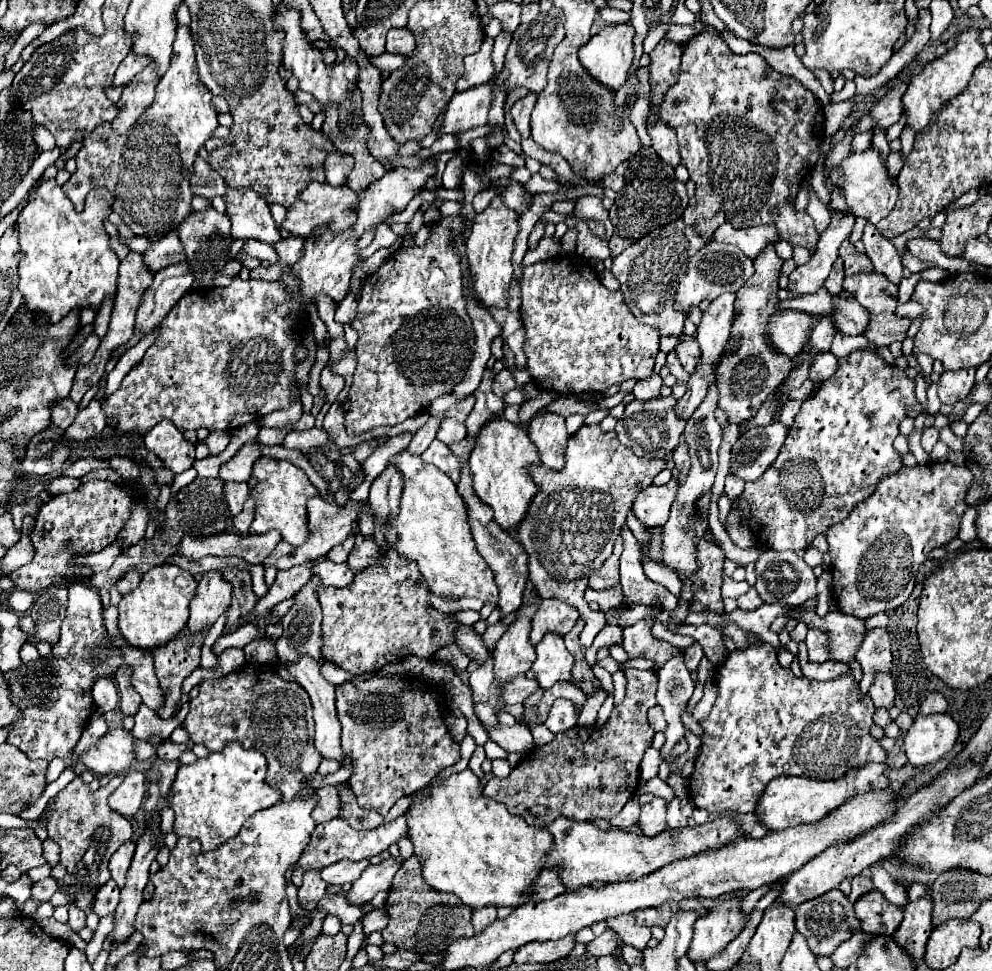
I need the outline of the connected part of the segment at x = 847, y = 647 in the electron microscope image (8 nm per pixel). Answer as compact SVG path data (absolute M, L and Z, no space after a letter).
M791 609L789 617L803 621L809 629L819 629L829 635L829 657L835 661L849 663L855 657L855 649L859 649L859 641L863 641L865 621L859 621L851 615L843 615L839 611L829 611L825 617L819 617L815 611Z

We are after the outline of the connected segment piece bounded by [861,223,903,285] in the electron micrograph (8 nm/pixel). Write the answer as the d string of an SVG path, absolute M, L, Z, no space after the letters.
M867 223L861 241L865 245L865 255L871 259L875 271L885 275L891 283L899 285L903 279L903 275L901 275L903 265L901 265L901 259L897 255L897 249L893 247L893 243L889 239L885 239L881 233L877 233L873 223Z

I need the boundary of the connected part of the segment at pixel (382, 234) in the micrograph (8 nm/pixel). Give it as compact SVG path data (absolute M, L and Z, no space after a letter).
M386 224L379 225L375 235L376 236L373 239L371 245L369 245L367 249L363 249L363 251L361 251L363 259L367 259L367 257L375 253L377 249L381 249L381 247L391 247L396 241L403 239L402 236L393 233L390 227Z

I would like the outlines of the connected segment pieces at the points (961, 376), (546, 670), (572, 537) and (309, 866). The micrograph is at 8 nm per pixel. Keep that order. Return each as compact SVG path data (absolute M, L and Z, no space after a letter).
M959 369L959 371L945 371L939 379L939 399L941 403L955 405L963 401L967 393L975 385L975 369Z
M547 633L539 645L535 645L537 659L531 667L543 689L553 687L557 681L573 681L573 655L565 649L563 637Z
M583 425L577 433L573 433L569 437L565 459L567 459L567 467L559 473L551 473L543 465L531 467L533 481L541 487L541 493L535 495L531 509L527 511L527 517L517 529L517 535L523 543L525 553L529 555L529 579L535 585L537 593L541 595L541 599L555 597L559 601L567 601L569 605L577 607L587 621L585 629L581 631L581 645L591 647L595 635L605 625L605 617L603 613L591 611L589 605L583 601L583 591L587 589L585 585L587 577L591 575L591 571L599 569L605 563L605 559L611 555L613 543L625 525L633 499L641 489L647 489L653 483L659 471L665 469L665 461L637 457L631 449L619 443L615 431L603 433L599 425Z
M401 815L399 819L391 821L391 823L383 823L379 829L371 831L371 833L361 833L351 829L351 825L347 825L345 821L341 821L339 817L317 825L309 845L305 847L301 859L297 861L297 867L301 867L303 871L321 871L341 859L349 859L349 861L361 861L361 859L371 859L373 855L383 853L391 843L397 843L401 837L407 837L407 823L405 823L405 815Z

